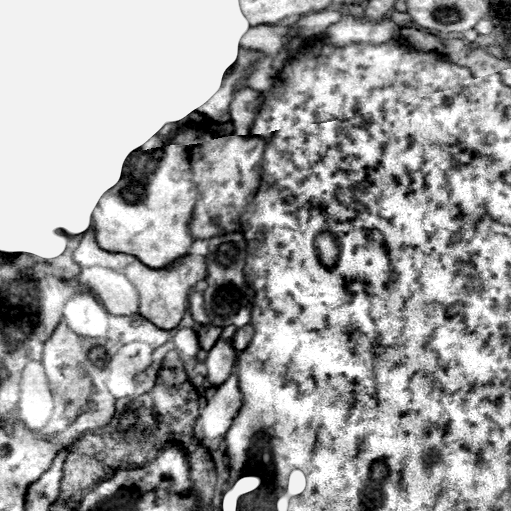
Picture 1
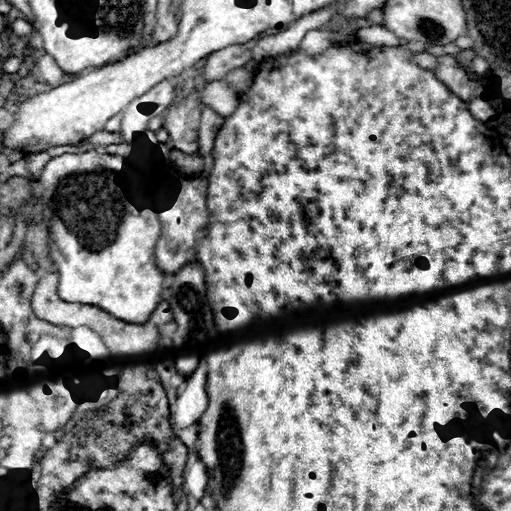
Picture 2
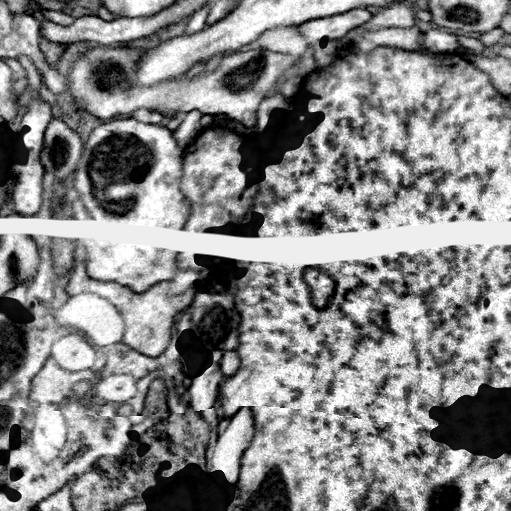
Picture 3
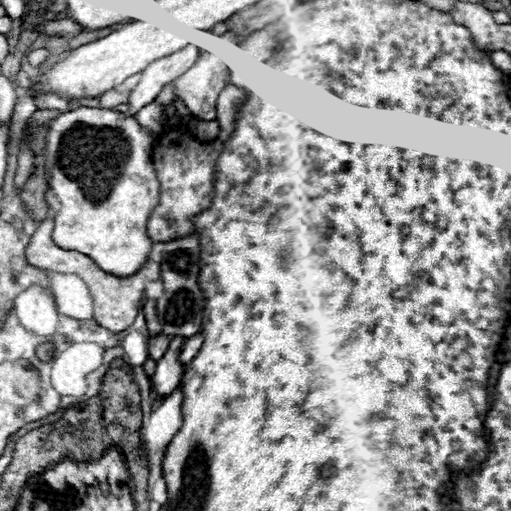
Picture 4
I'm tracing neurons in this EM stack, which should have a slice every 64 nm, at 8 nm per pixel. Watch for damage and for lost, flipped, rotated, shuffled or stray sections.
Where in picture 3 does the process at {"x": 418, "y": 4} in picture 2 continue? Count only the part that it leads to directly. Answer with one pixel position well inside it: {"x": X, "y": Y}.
{"x": 475, "y": 1}

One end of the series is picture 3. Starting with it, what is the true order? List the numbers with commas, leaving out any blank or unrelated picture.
3, 1, 4, 2

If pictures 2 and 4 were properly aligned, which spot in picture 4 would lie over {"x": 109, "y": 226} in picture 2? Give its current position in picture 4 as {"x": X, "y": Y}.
{"x": 113, "y": 185}

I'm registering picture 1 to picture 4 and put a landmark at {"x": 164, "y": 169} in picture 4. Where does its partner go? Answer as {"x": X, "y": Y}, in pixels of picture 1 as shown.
{"x": 206, "y": 167}

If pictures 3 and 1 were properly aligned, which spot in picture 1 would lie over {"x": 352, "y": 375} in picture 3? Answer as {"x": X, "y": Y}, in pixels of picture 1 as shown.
{"x": 365, "y": 339}

